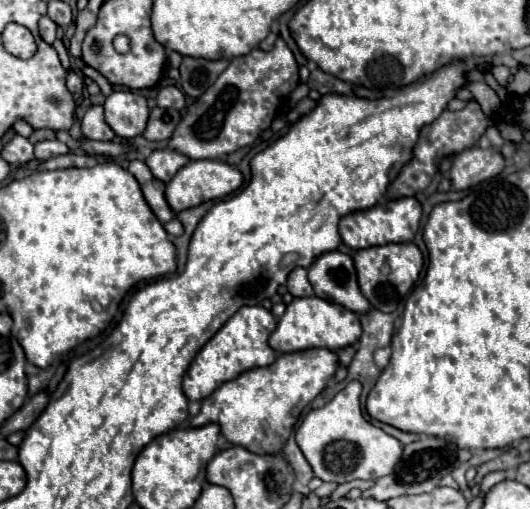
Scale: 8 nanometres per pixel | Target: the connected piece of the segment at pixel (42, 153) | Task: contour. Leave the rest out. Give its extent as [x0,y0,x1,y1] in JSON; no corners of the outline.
[35,140,69,160]

